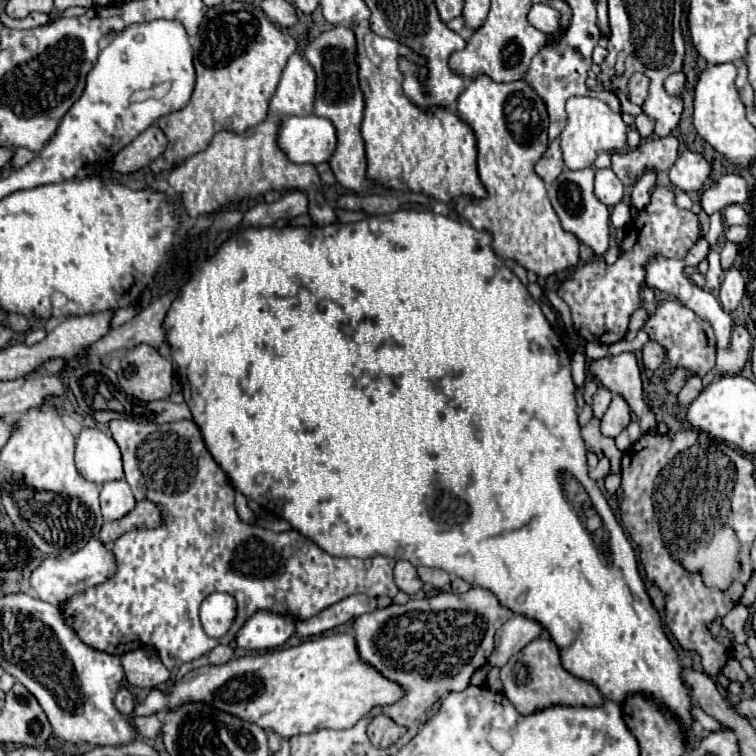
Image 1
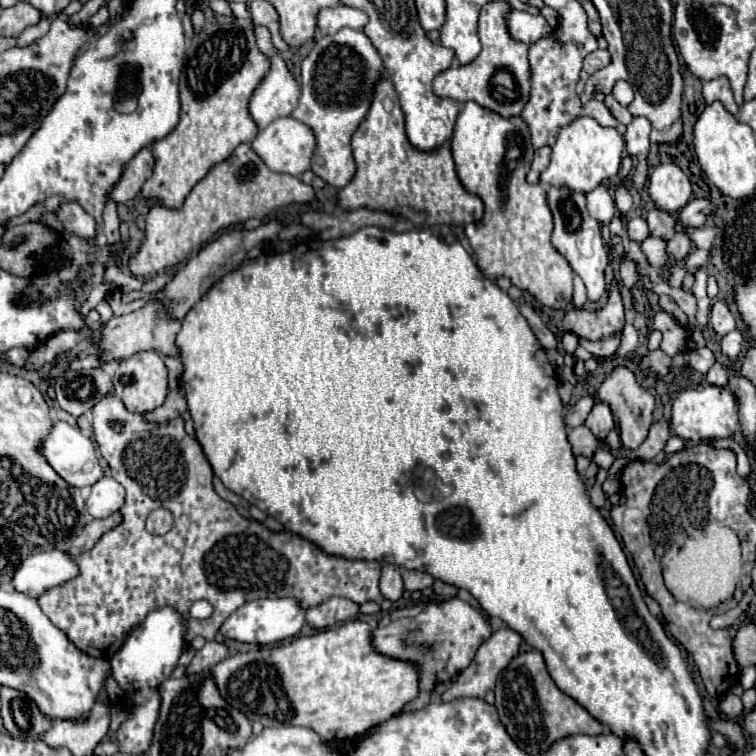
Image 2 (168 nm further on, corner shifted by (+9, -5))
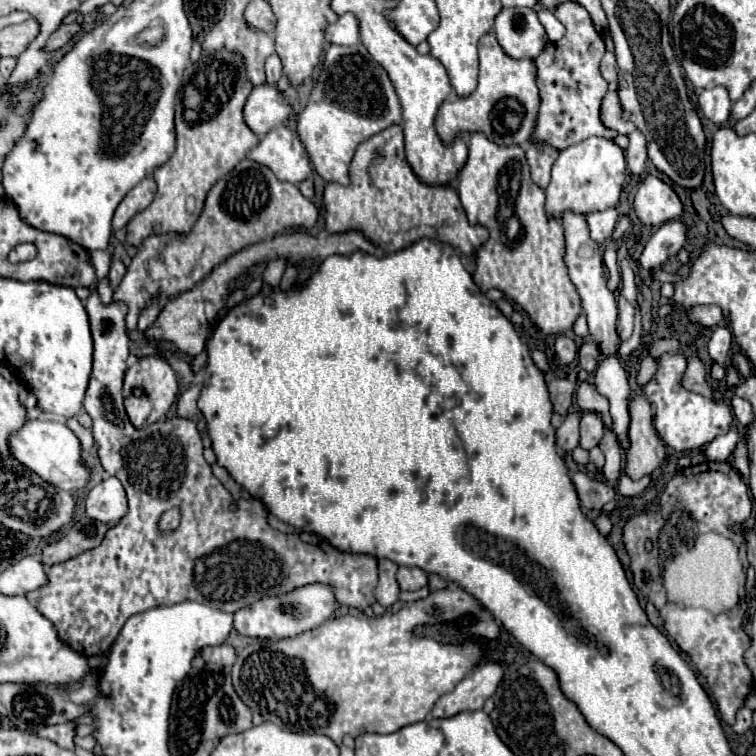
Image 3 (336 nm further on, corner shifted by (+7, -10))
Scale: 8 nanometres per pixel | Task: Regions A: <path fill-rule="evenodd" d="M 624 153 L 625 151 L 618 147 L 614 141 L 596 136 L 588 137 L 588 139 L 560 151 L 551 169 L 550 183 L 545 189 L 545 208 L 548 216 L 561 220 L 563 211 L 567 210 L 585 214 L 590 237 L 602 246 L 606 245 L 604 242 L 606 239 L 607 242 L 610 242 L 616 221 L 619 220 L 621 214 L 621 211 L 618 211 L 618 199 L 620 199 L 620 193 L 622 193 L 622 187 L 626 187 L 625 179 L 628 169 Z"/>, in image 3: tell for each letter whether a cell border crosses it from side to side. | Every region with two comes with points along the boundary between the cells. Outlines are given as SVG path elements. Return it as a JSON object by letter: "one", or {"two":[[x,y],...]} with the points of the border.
{"A":{"two":[[617,207],[611,206],[600,210],[592,210],[586,215]]}}

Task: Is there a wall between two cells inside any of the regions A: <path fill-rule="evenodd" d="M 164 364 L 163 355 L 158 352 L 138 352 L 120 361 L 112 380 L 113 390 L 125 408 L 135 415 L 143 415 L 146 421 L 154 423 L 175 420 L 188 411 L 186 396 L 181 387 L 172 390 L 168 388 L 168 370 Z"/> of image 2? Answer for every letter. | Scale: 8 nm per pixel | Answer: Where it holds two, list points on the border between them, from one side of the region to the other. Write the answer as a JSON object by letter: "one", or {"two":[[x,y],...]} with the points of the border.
{"A":{"two":[[169,389],[165,400],[160,405],[142,414]]}}

